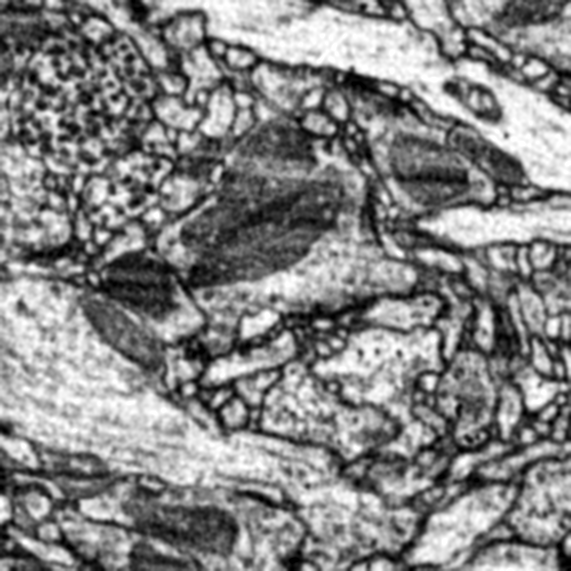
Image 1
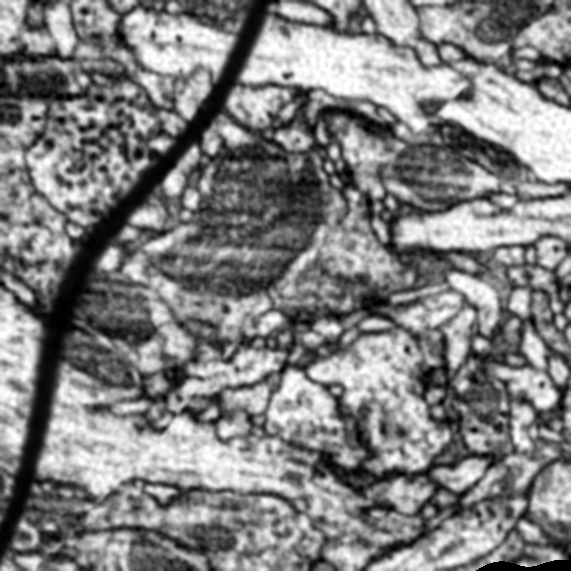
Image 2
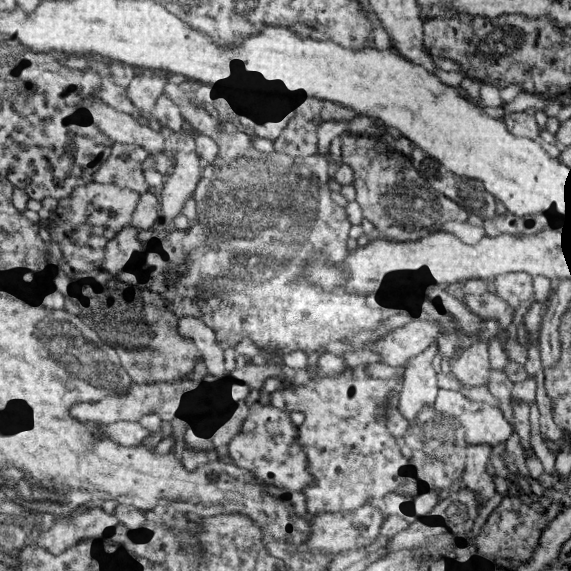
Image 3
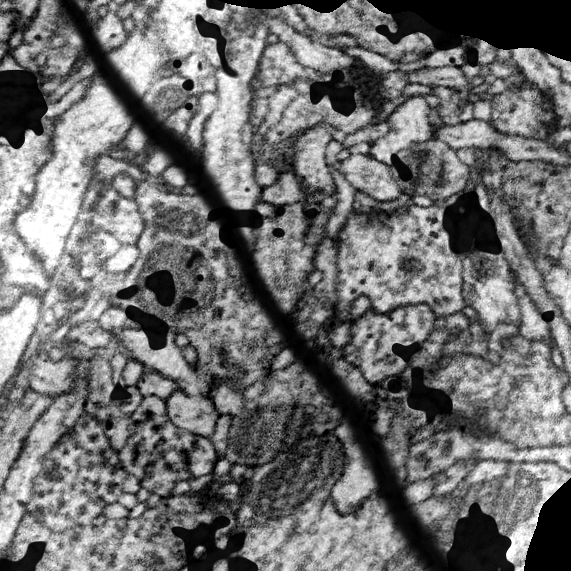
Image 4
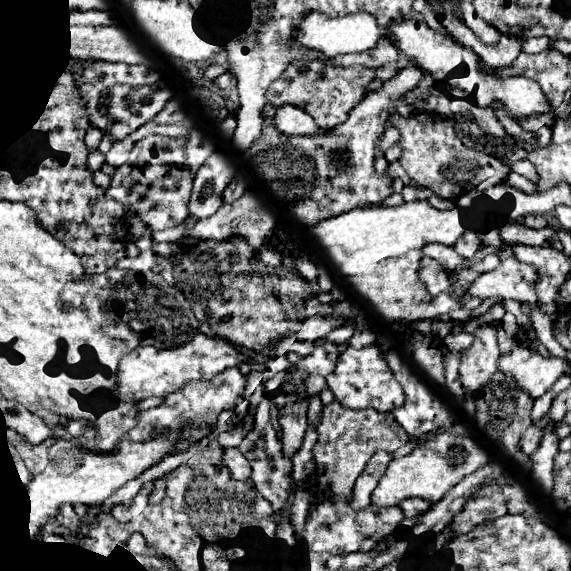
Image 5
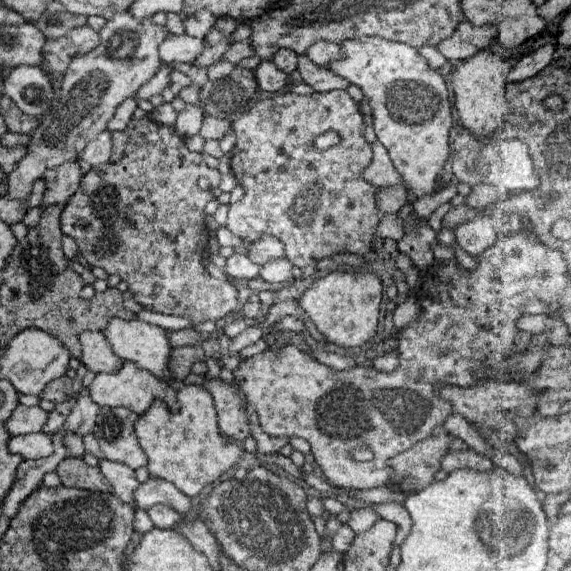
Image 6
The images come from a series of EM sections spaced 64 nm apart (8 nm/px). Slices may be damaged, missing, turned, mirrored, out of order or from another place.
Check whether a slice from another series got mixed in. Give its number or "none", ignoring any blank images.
6

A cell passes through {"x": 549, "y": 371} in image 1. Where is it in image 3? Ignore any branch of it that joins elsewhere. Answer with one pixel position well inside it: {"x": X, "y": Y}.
{"x": 522, "y": 417}

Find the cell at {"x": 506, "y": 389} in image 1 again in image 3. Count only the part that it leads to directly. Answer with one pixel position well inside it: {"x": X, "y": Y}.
{"x": 476, "y": 479}

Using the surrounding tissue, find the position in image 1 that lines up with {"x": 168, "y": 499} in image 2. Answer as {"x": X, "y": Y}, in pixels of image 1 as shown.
{"x": 163, "y": 493}

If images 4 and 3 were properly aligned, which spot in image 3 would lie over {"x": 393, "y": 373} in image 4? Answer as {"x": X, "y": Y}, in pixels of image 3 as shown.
{"x": 237, "y": 465}

